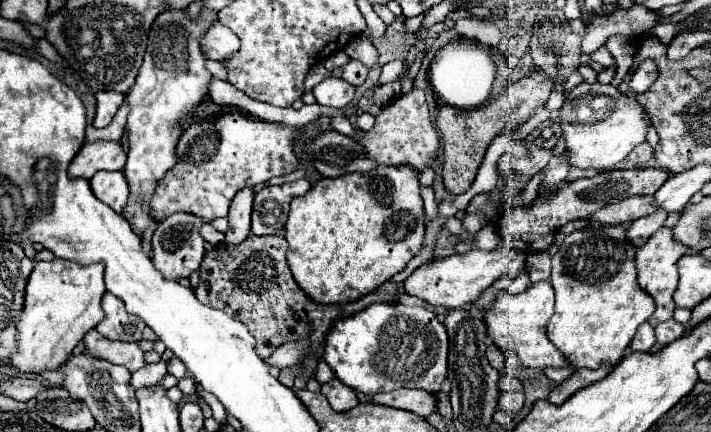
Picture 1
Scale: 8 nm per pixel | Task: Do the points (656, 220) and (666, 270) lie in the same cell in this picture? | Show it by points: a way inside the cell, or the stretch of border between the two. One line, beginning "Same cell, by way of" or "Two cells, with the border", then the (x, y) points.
Two cells, with the border (637, 247), (643, 246), (650, 239), (650, 236), (654, 234), (654, 232), (657, 232), (658, 230), (661, 230), (664, 227)

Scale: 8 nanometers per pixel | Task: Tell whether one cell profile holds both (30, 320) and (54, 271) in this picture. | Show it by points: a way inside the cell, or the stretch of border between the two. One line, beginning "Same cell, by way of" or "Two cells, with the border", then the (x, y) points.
Same cell, by way of (57, 300)

